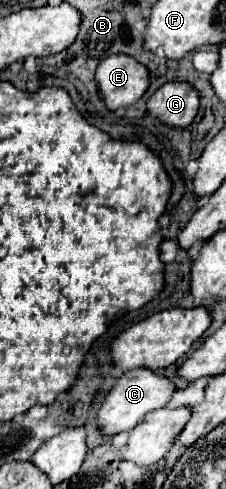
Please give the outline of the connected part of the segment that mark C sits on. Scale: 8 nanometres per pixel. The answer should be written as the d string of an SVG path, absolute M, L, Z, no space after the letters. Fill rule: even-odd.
M134 369L124 373L114 387L110 389L110 393L104 397L96 423L98 423L98 431L106 437L112 437L120 431L128 431L132 429L132 425L136 425L138 421L142 421L142 417L154 409L160 409L166 405L166 401L172 397L174 393L174 385L172 381L168 381L166 377L162 377L160 373L152 373L150 369Z

